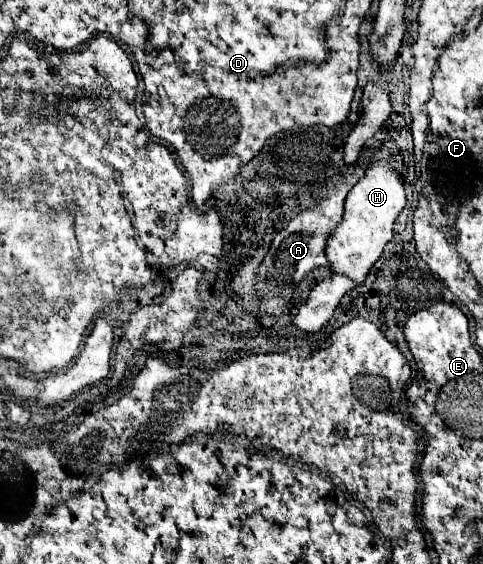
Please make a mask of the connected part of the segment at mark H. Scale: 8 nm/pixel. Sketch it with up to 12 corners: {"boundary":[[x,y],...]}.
{"boundary":[[374,158],[348,192],[326,256],[362,282],[406,204],[400,172]]}

